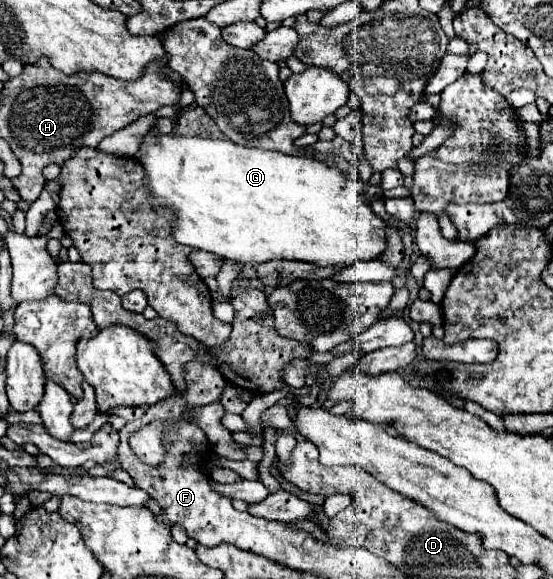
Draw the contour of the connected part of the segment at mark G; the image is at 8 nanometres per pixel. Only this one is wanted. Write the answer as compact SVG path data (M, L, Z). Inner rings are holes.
M151 129L145 137L143 143L137 151L137 161L141 161L141 165L147 171L147 189L151 191L153 199L159 205L171 205L177 213L175 219L175 231L173 237L177 243L181 245L189 245L193 249L201 249L201 251L209 251L215 253L223 259L233 259L237 263L243 265L251 265L251 263L267 263L273 259L291 259L291 261L305 261L305 263L313 263L319 267L351 267L355 263L363 263L363 261L373 261L379 259L383 255L383 251L387 249L387 223L371 209L371 201L375 195L375 187L371 183L365 183L361 179L349 179L345 177L337 167L329 167L323 161L317 159L309 159L309 157L297 157L297 155L285 155L285 153L275 153L275 151L265 151L265 149L251 149L251 147L241 147L235 145L227 139L201 139L201 137L177 137L177 135L161 135L157 129Z

